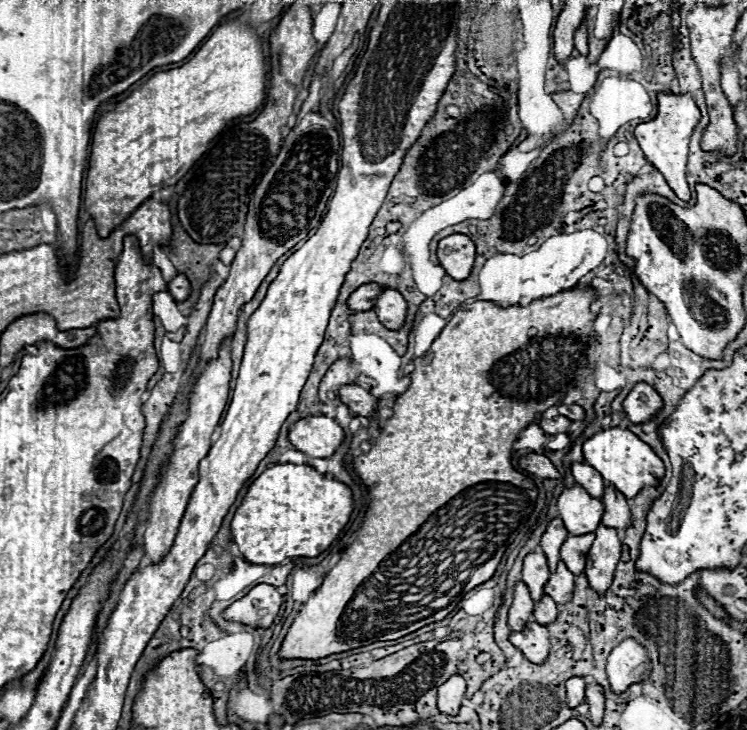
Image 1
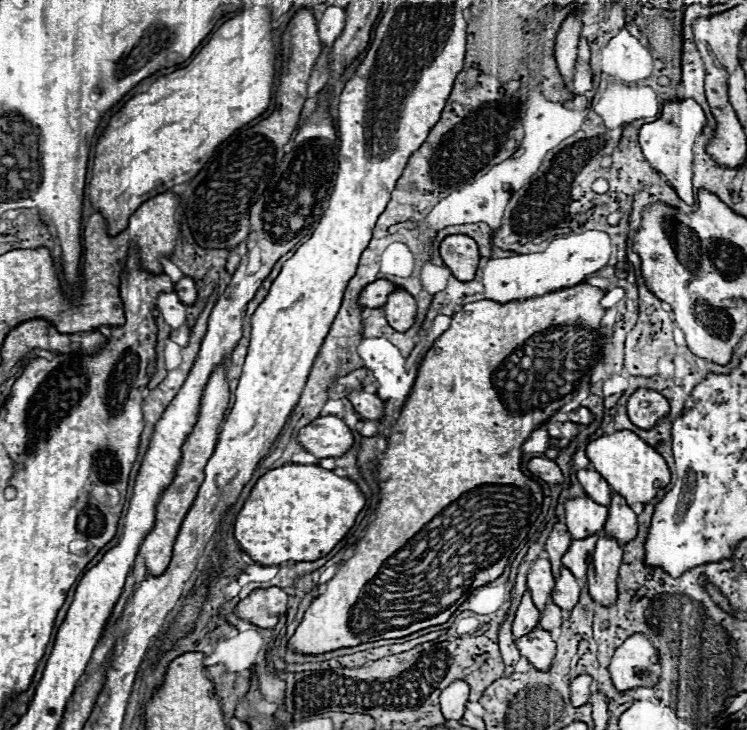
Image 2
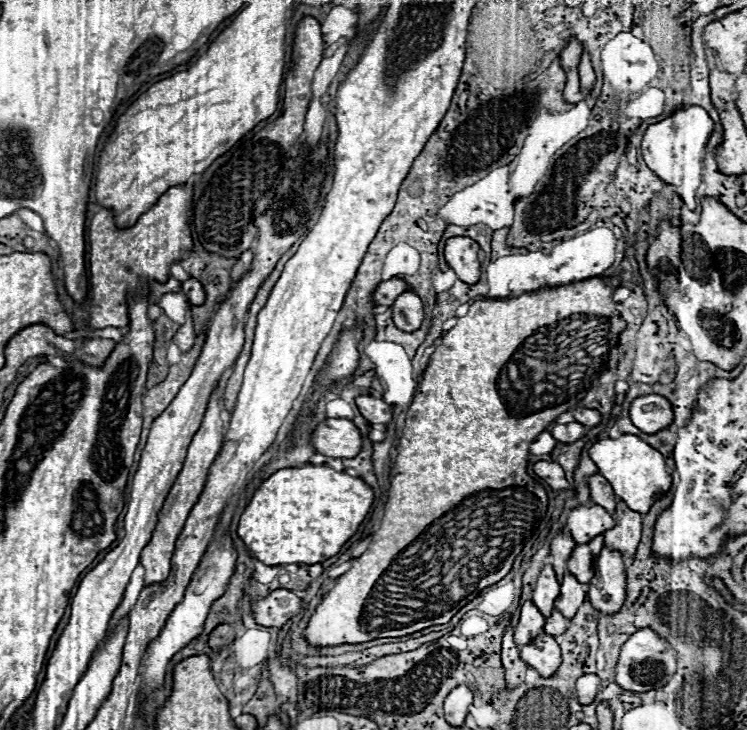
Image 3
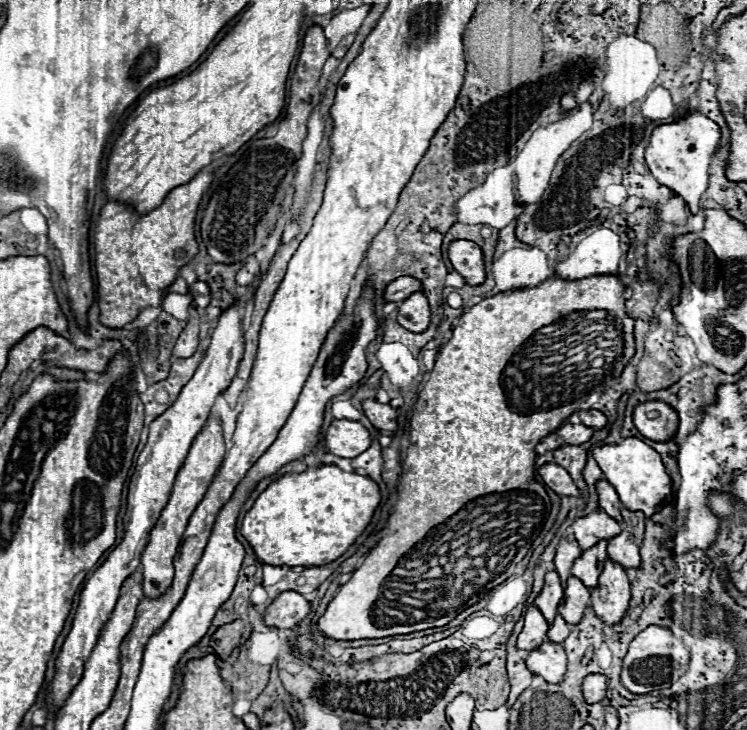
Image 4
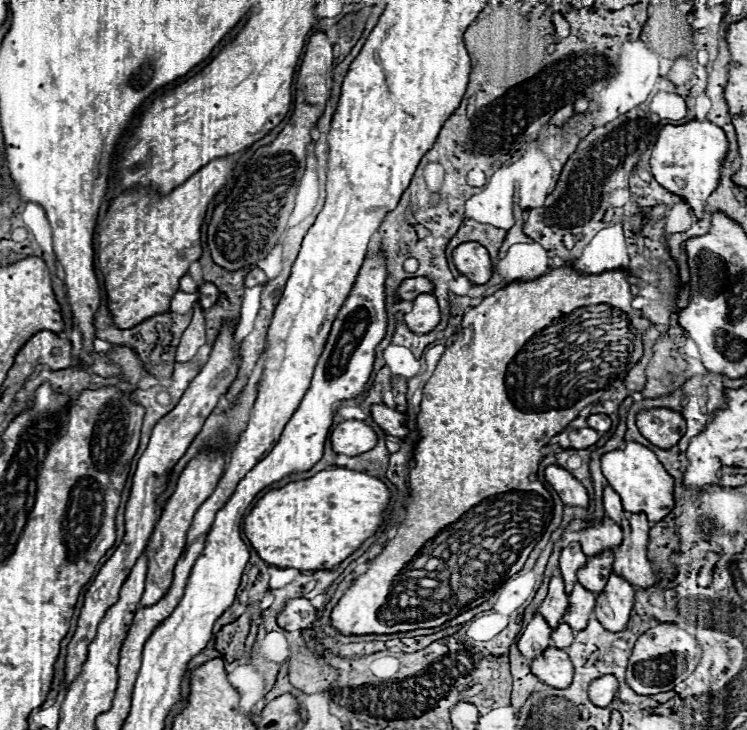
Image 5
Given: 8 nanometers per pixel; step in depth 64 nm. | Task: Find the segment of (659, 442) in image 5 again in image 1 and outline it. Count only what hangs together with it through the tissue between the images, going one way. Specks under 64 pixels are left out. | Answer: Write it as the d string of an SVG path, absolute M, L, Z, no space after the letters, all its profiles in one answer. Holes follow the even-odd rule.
M638 382L630 390L630 394L624 398L622 408L632 422L642 424L642 422L650 420L658 410L662 410L662 398L650 384Z

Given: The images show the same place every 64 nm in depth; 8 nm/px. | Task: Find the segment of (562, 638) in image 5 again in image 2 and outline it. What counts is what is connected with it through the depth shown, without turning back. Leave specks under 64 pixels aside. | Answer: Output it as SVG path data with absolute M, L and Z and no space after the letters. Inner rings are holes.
M548 602L546 608L540 612L538 626L542 626L542 630L554 630L560 626L560 622L562 622L562 610L554 602Z

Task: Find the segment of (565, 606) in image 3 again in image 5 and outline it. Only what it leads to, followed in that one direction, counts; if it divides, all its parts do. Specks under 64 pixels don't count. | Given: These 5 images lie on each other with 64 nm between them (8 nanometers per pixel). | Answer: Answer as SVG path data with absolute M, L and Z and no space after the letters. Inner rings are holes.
M574 582L574 588L568 600L568 610L564 612L562 620L570 624L572 630L584 630L592 610L594 610L594 594L586 590L580 582Z

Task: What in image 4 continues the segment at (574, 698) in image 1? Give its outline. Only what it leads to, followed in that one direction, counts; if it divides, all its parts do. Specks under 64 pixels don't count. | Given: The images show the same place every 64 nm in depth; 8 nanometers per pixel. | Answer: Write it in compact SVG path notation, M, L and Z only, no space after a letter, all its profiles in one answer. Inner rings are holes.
M590 674L590 676L586 676L584 682L582 682L584 700L588 704L600 702L606 696L606 684L608 684L608 678L602 676L602 674Z

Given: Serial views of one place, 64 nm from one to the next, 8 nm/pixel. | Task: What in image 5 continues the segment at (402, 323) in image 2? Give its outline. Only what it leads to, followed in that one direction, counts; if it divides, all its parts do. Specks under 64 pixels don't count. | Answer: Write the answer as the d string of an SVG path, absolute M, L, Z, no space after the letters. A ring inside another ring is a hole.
M418 294L412 300L412 310L404 314L404 324L416 334L428 334L440 322L440 310L432 294Z

